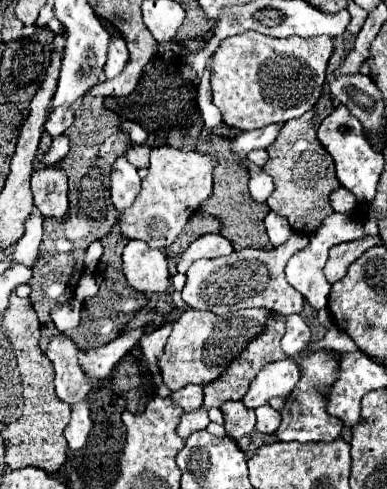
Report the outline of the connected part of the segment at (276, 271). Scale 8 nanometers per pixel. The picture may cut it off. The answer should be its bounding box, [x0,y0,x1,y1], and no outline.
[183,232,307,314]

